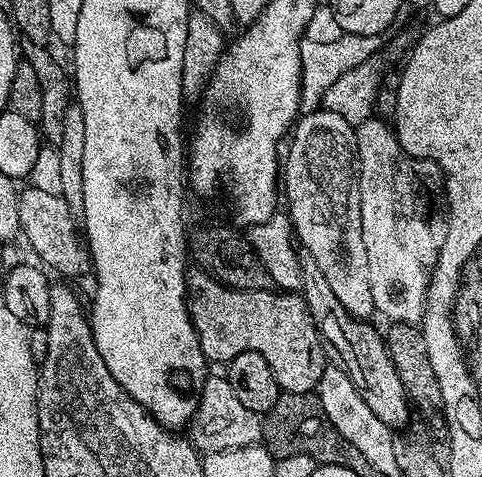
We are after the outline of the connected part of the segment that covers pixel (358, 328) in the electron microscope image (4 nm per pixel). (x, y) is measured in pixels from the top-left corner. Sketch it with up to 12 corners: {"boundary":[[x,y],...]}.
{"boundary":[[321,268],[301,297],[361,400],[392,428],[413,418],[382,333],[347,313]]}

